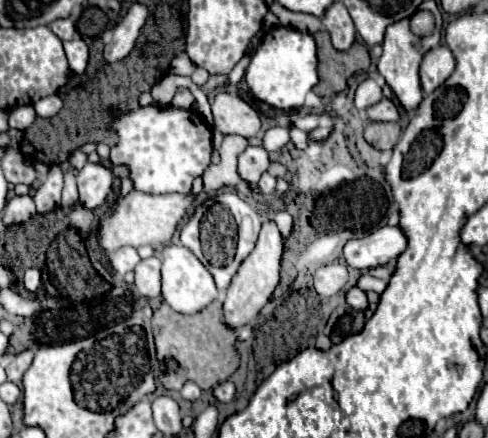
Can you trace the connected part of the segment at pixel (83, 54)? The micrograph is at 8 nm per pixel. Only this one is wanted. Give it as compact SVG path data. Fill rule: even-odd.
M73 39L73 41L63 41L63 49L67 55L67 61L75 73L83 73L87 67L87 57L89 49L83 39Z

